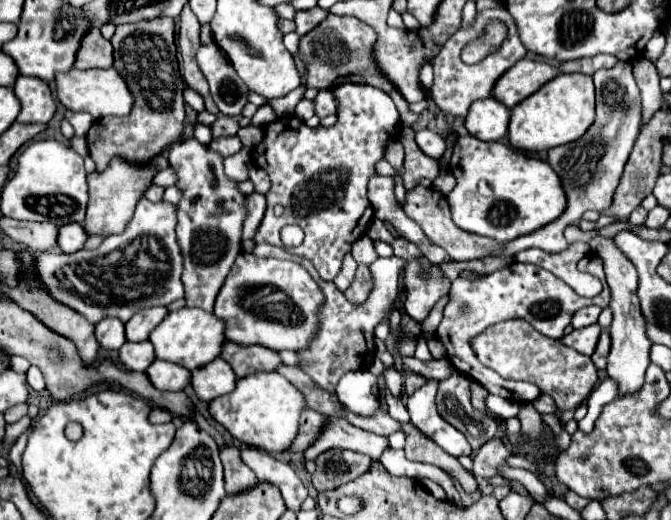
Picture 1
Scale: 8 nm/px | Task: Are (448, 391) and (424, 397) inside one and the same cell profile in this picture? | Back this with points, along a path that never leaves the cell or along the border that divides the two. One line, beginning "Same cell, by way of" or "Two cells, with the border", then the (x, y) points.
Two cells, with the border (439, 382), (436, 395), (438, 413), (452, 427), (455, 427), (466, 436), (473, 452)

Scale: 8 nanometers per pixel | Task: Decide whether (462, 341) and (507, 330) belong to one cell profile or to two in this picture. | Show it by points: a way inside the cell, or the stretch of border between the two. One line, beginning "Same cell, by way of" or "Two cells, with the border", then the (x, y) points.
Two cells, with the border (527, 381), (506, 379), (493, 369), (485, 368), (474, 351), (473, 340), (492, 325), (517, 318), (526, 319), (542, 335), (560, 340)

